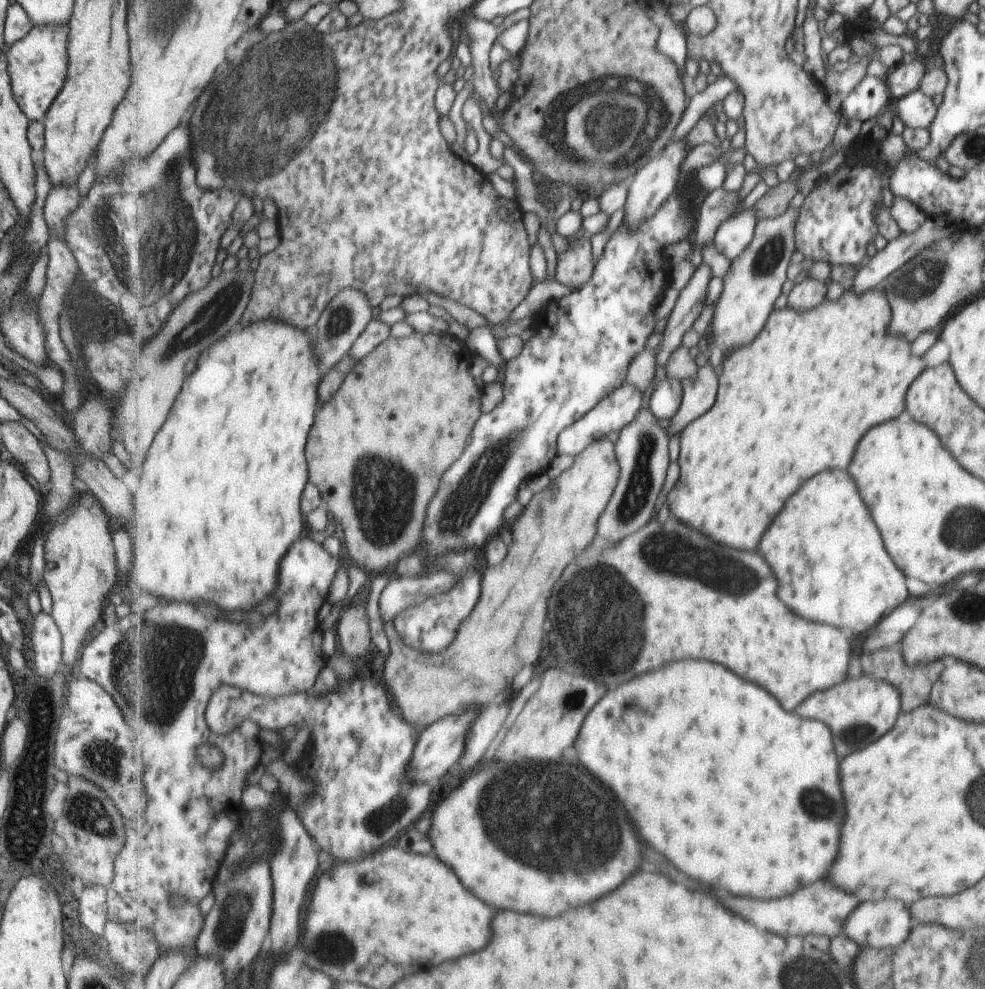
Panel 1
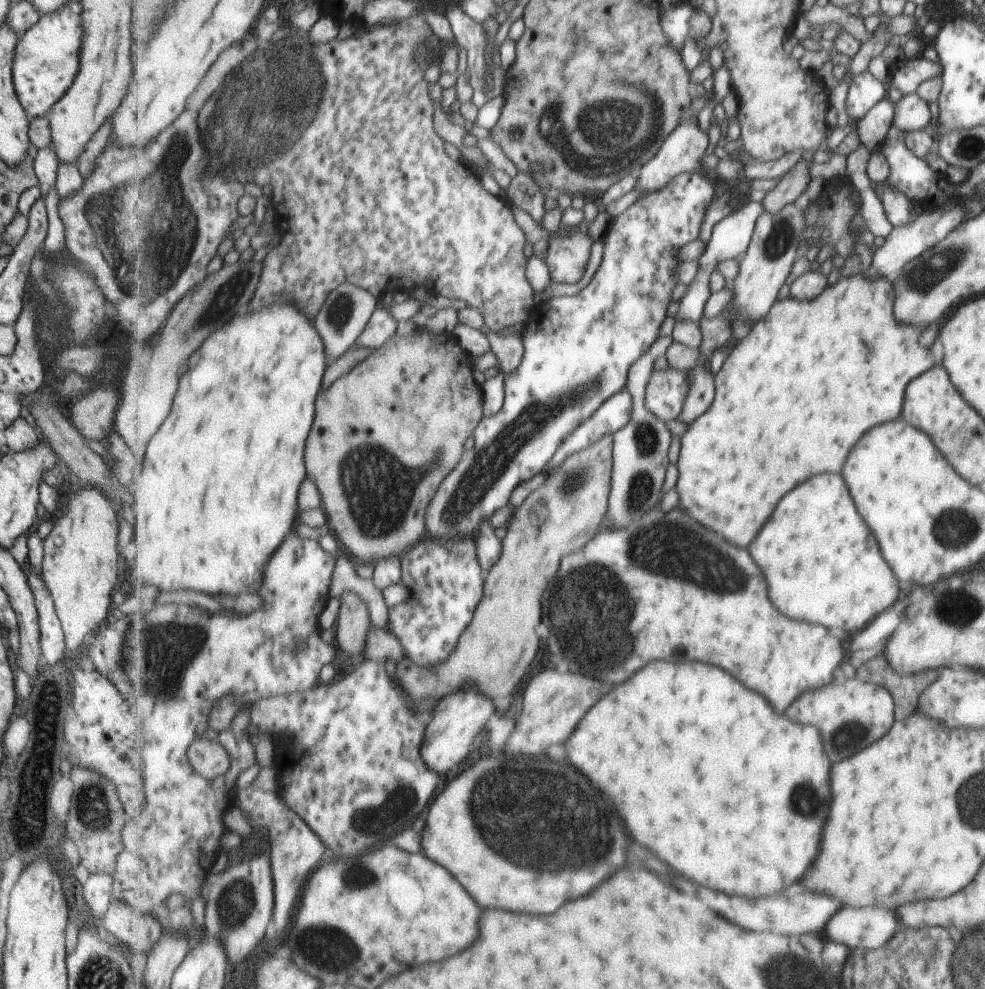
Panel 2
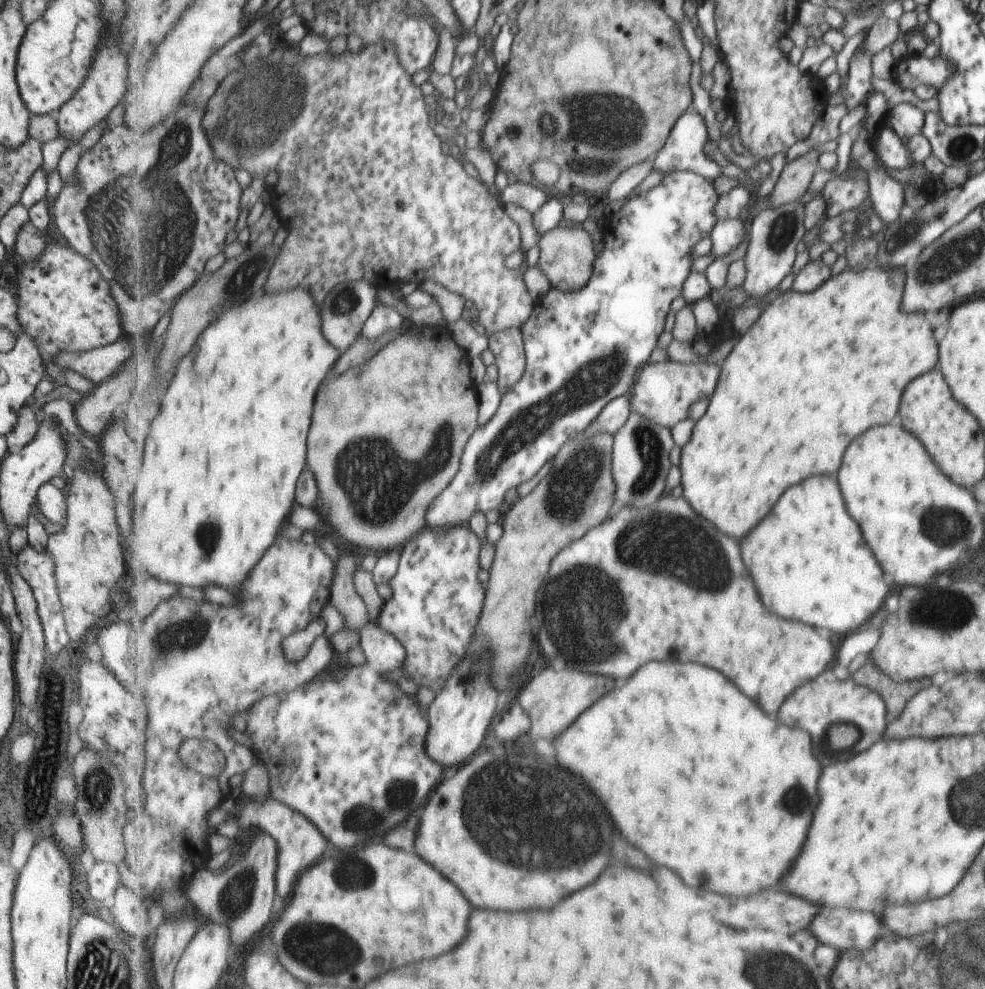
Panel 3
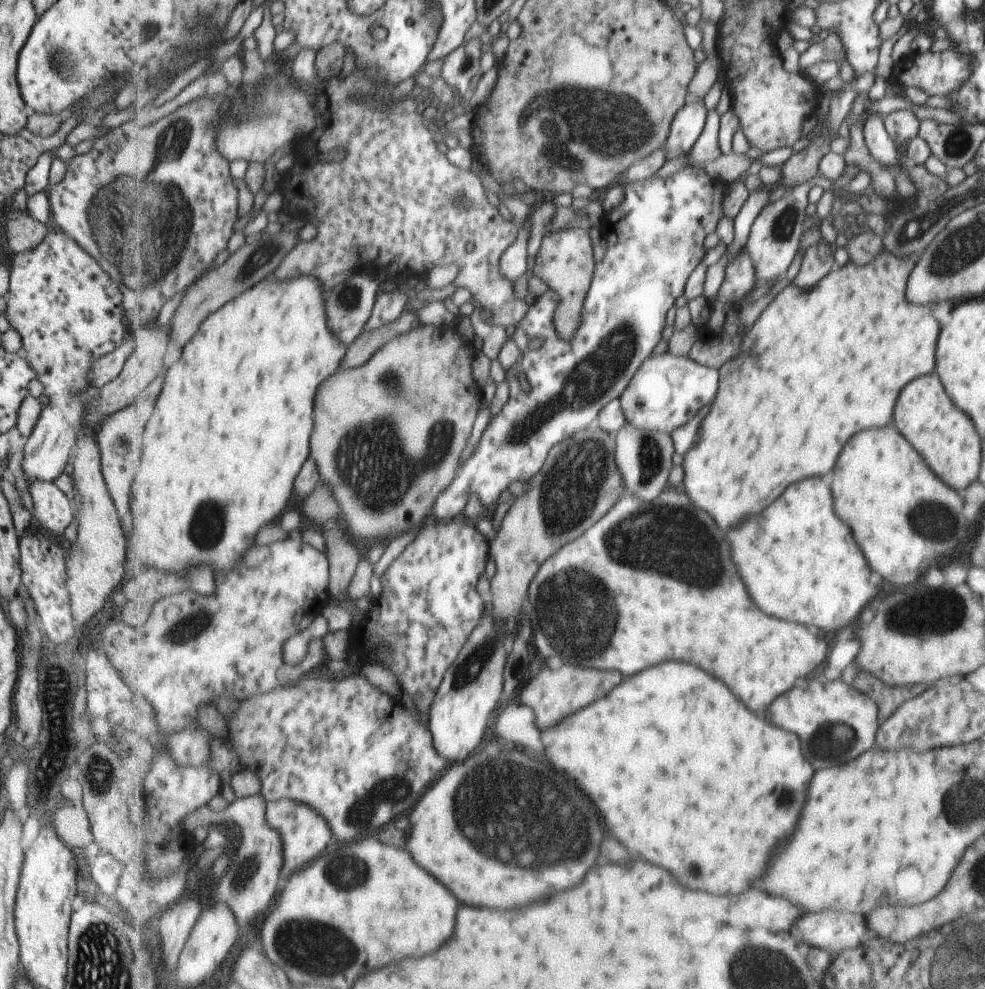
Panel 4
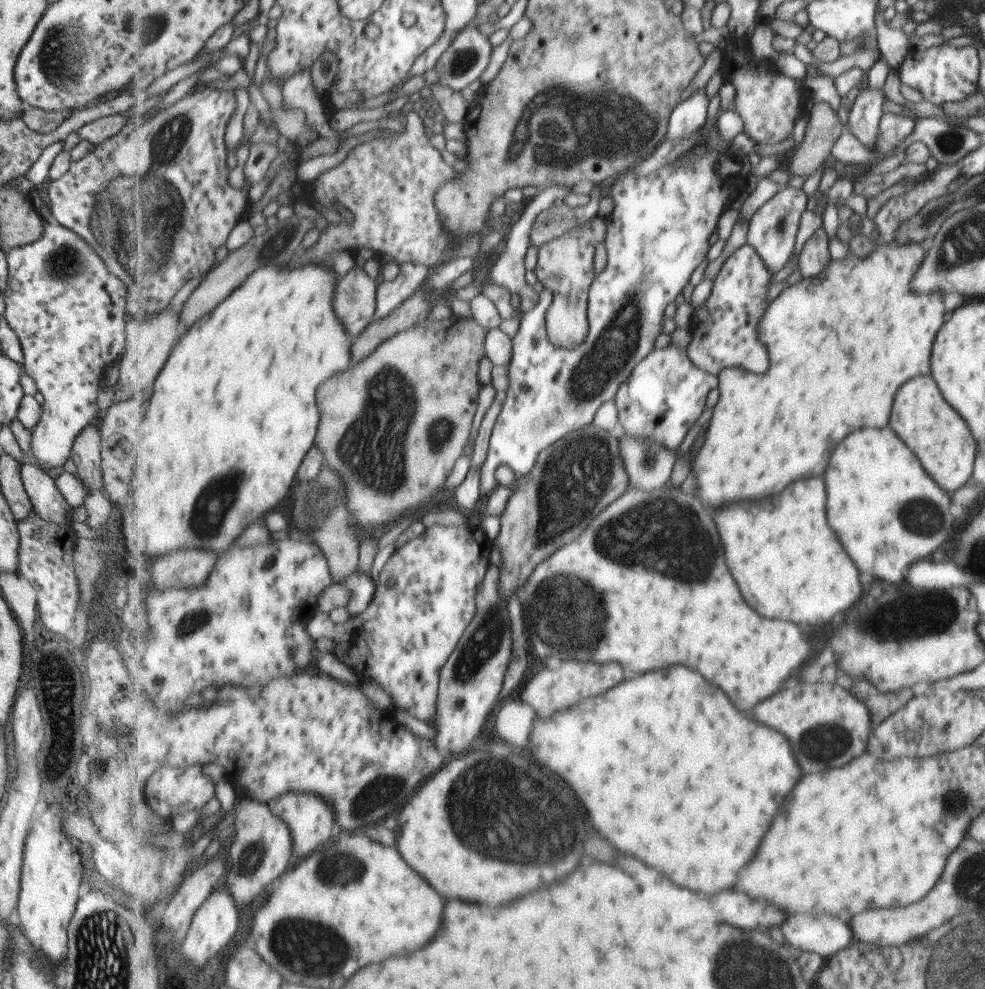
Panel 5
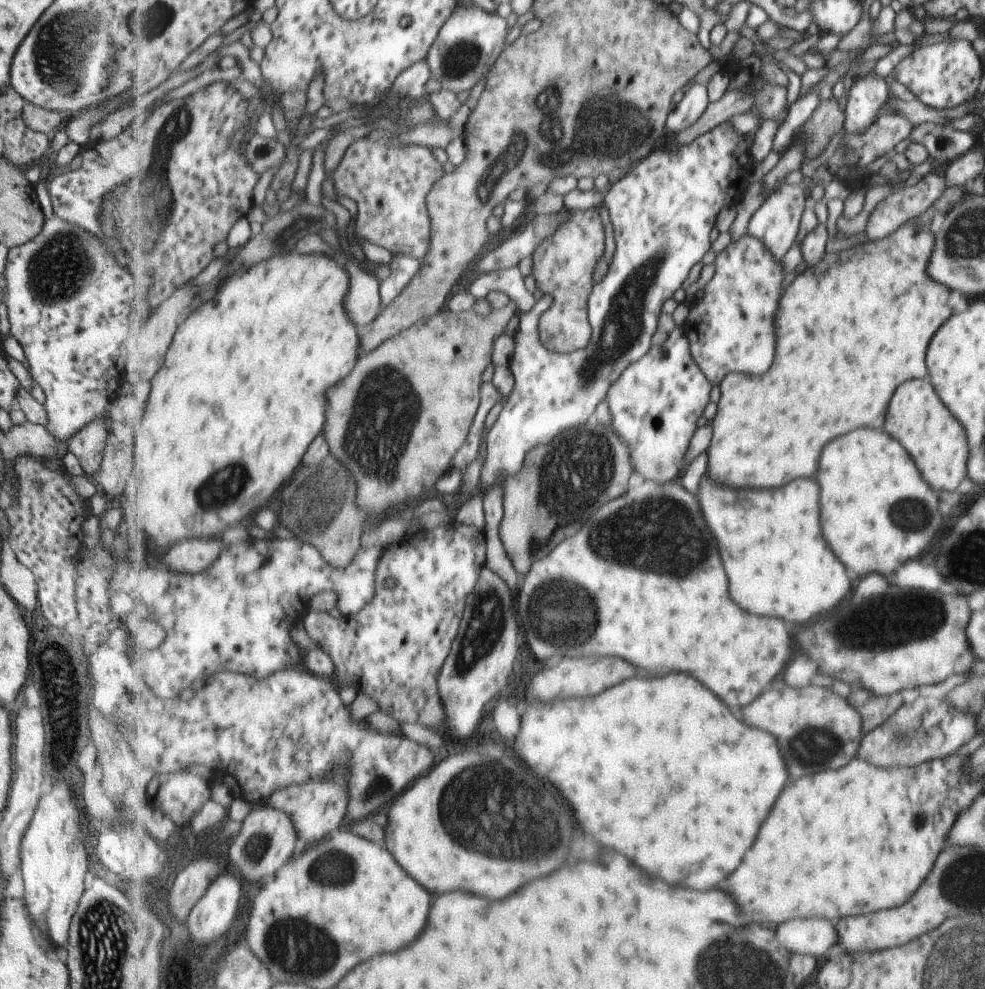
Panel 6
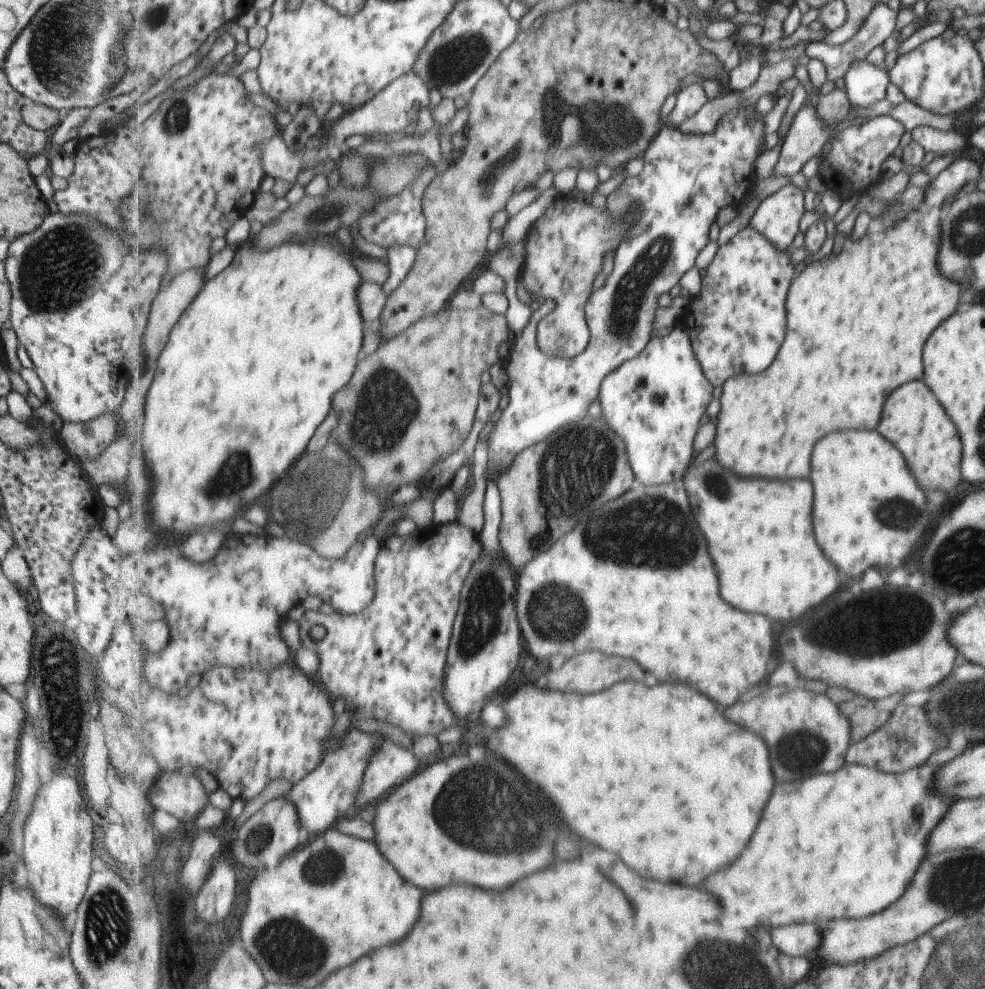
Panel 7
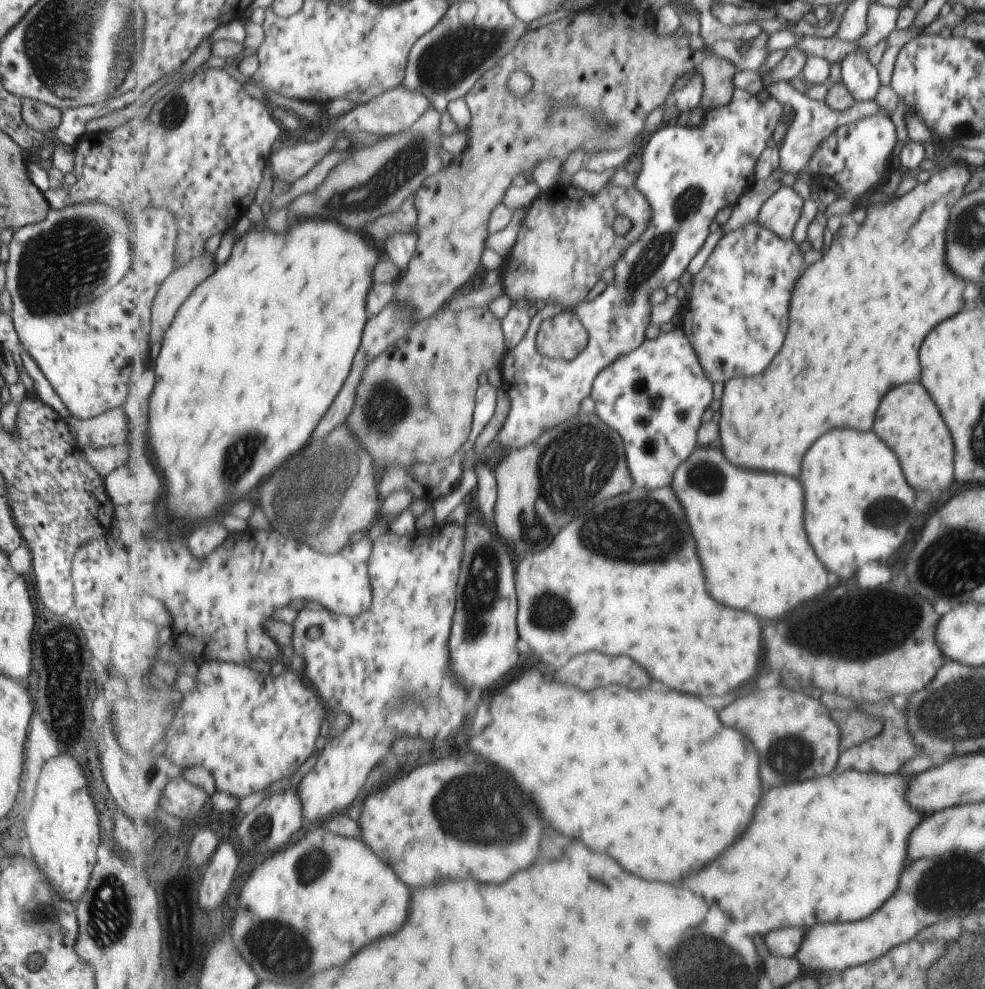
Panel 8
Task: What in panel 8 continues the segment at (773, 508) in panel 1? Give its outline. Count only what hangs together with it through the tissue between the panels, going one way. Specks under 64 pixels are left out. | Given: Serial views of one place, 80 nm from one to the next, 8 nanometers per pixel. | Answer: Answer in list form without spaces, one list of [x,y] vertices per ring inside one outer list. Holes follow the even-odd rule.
[[[957,162],[938,170],[936,173],[930,175],[929,180],[924,183],[917,183],[913,189],[908,193],[885,203],[881,208],[873,209],[872,207],[865,213],[865,219],[861,224],[855,223],[850,216],[842,220],[841,226],[837,229],[836,233],[832,236],[829,249],[819,260],[813,262],[805,267],[805,276],[801,276],[801,284],[796,284],[795,292],[792,296],[793,306],[793,324],[789,330],[789,340],[785,340],[785,348],[781,350],[781,356],[777,356],[777,360],[773,360],[773,364],[759,376],[753,378],[737,378],[737,380],[730,380],[724,384],[724,391],[721,398],[721,411],[720,411],[720,434],[721,448],[725,450],[727,458],[733,460],[733,464],[737,466],[745,466],[745,468],[753,468],[753,470],[771,470],[771,472],[779,472],[786,475],[797,477],[800,474],[800,468],[803,464],[801,458],[805,454],[805,450],[827,430],[831,428],[841,428],[847,426],[850,429],[857,429],[858,431],[871,430],[873,416],[875,416],[875,408],[881,400],[881,396],[889,390],[889,386],[899,386],[905,383],[919,382],[920,366],[918,363],[918,350],[925,338],[925,335],[931,328],[945,318],[956,315],[961,308],[963,308],[963,297],[961,290],[963,290],[963,278],[955,278],[951,274],[951,270],[945,266],[945,246],[947,236],[947,226],[923,226],[921,230],[917,230],[917,222],[921,222],[923,216],[919,216],[921,210],[927,210],[933,204],[943,204],[943,206],[951,206],[955,204],[963,194],[963,186],[969,180],[969,172],[967,172],[967,165],[964,162]],[[757,428],[773,428],[773,430],[759,430],[759,444],[761,444],[761,456],[759,456],[759,466],[757,466]]]

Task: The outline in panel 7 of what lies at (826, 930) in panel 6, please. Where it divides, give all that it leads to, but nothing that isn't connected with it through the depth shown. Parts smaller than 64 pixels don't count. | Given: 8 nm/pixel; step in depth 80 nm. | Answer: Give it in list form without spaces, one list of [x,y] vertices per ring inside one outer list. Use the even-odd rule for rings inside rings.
[[[793,924],[793,926],[783,926],[783,928],[773,928],[773,944],[789,956],[805,956],[811,958],[809,952],[816,950],[815,944],[819,942],[820,932],[815,926],[803,926],[803,924]]]

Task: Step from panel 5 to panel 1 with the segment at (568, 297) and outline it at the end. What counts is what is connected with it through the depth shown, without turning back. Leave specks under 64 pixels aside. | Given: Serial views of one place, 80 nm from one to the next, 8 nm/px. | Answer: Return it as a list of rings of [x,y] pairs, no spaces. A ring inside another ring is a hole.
[[[577,238],[566,252],[558,254],[555,279],[569,288],[580,289],[592,280],[597,263],[593,263],[591,238]]]

